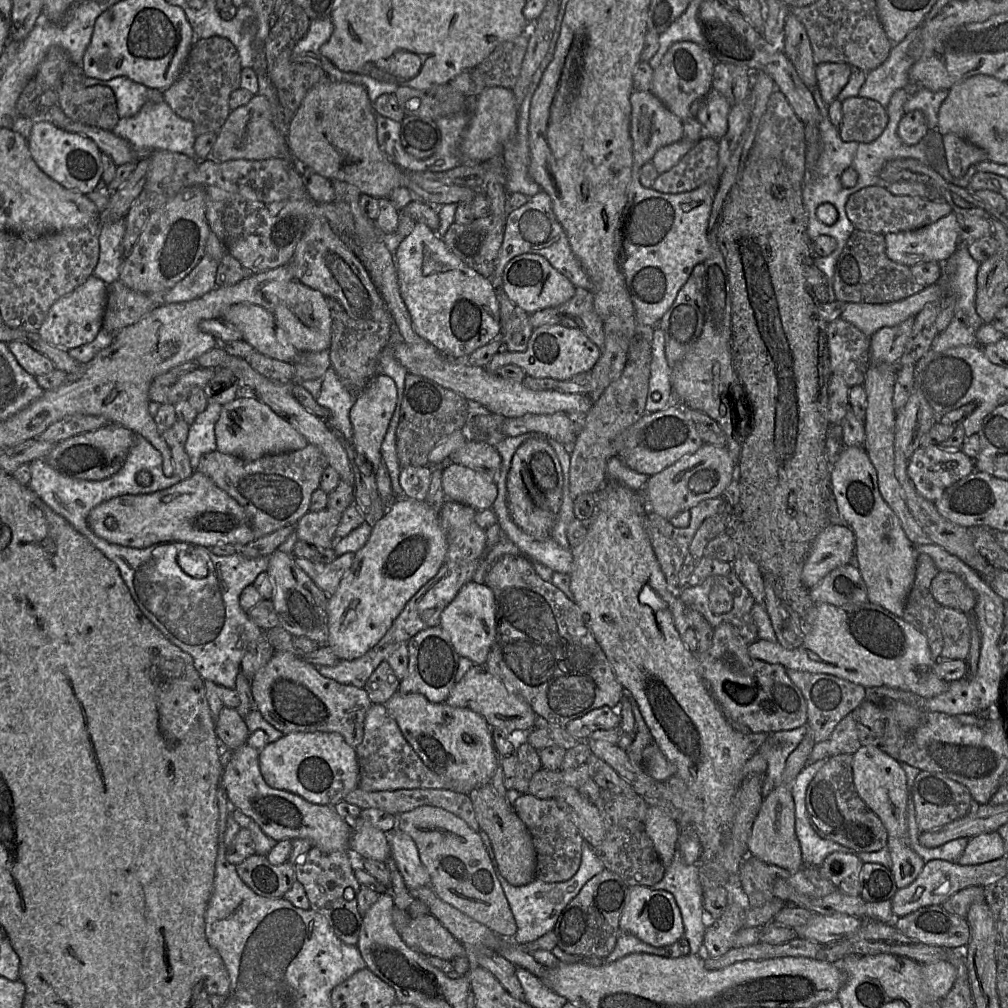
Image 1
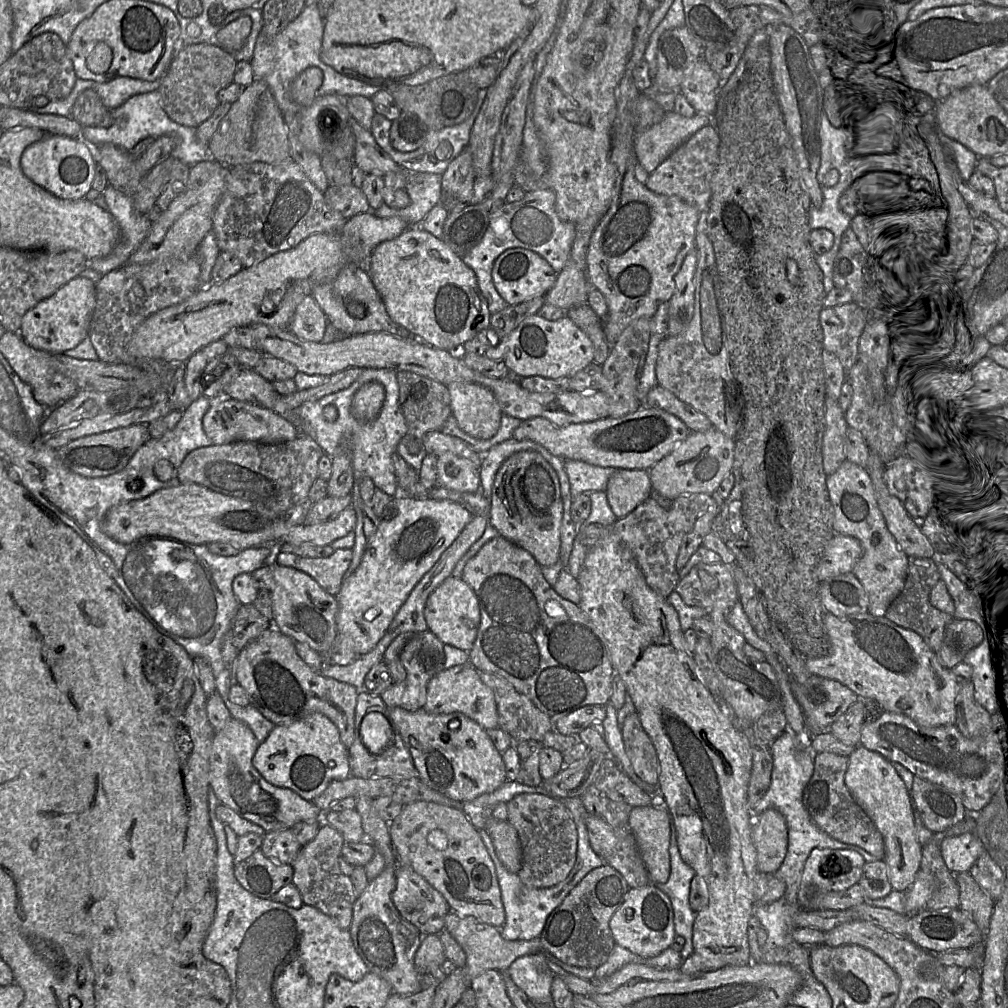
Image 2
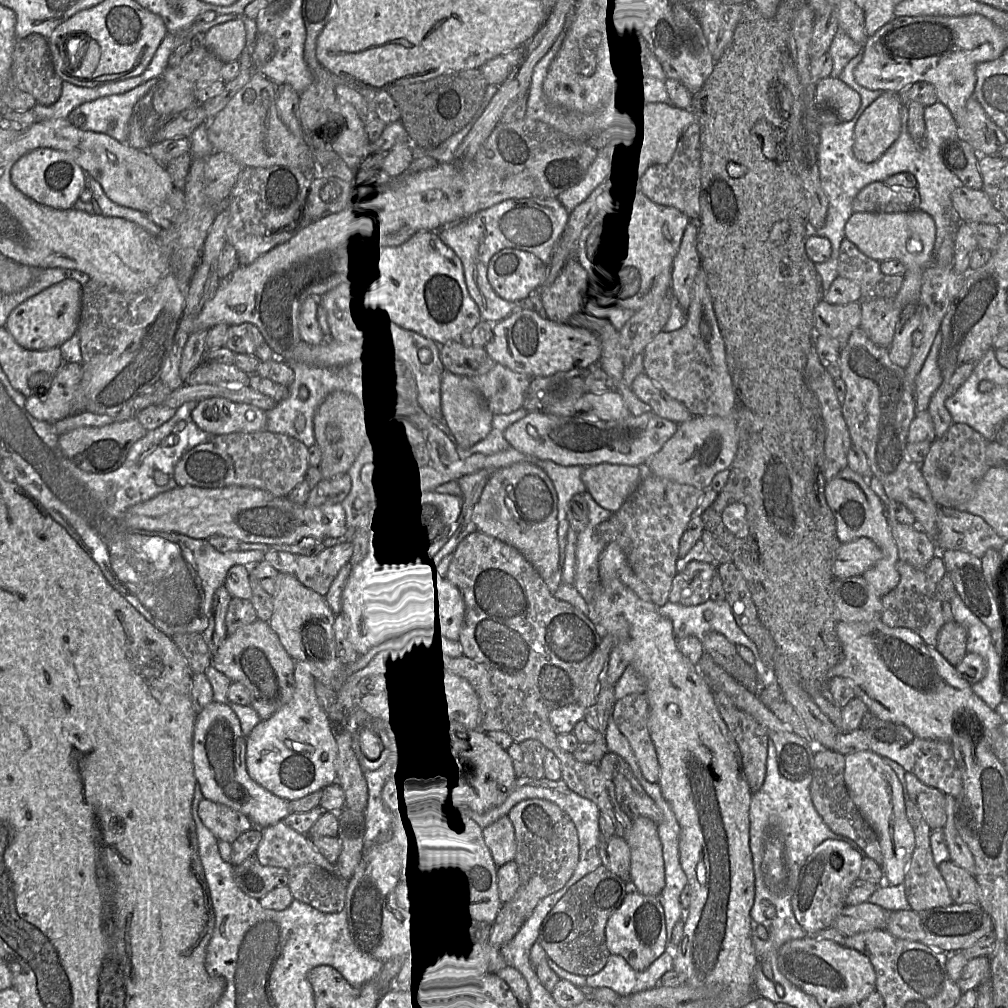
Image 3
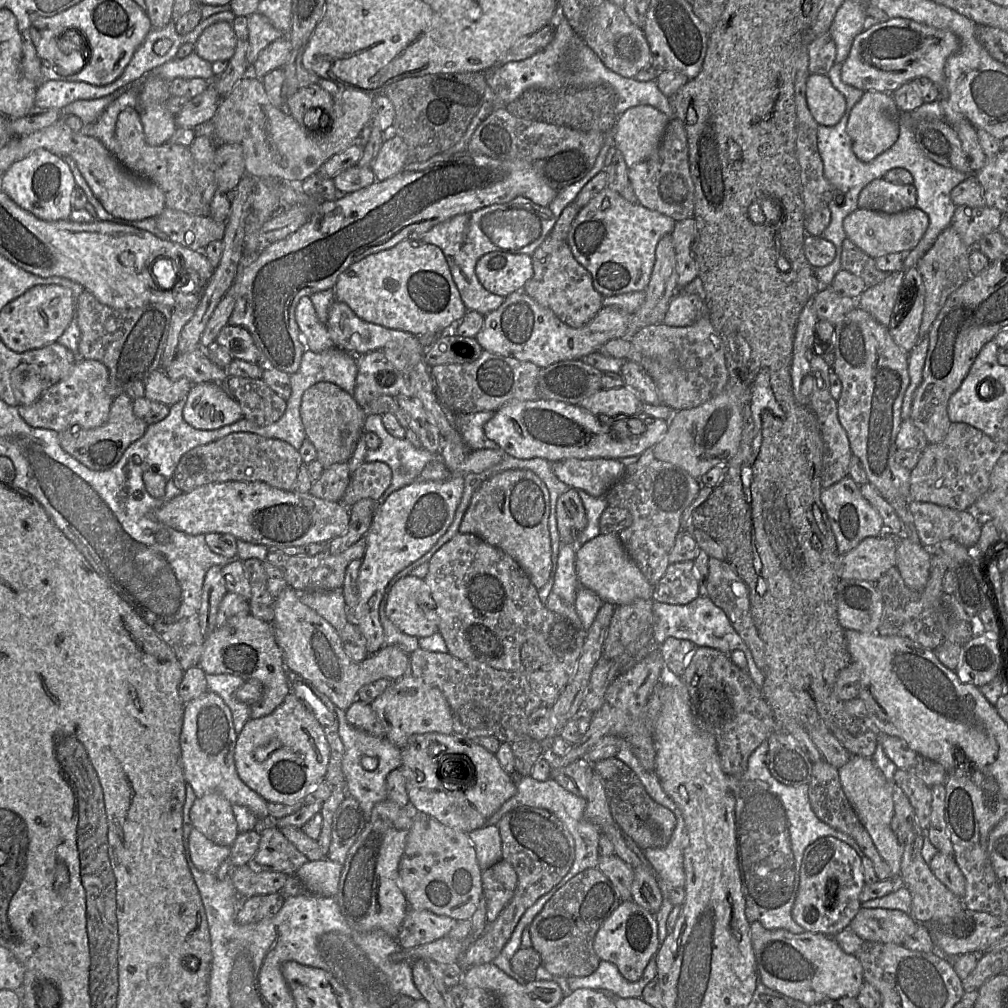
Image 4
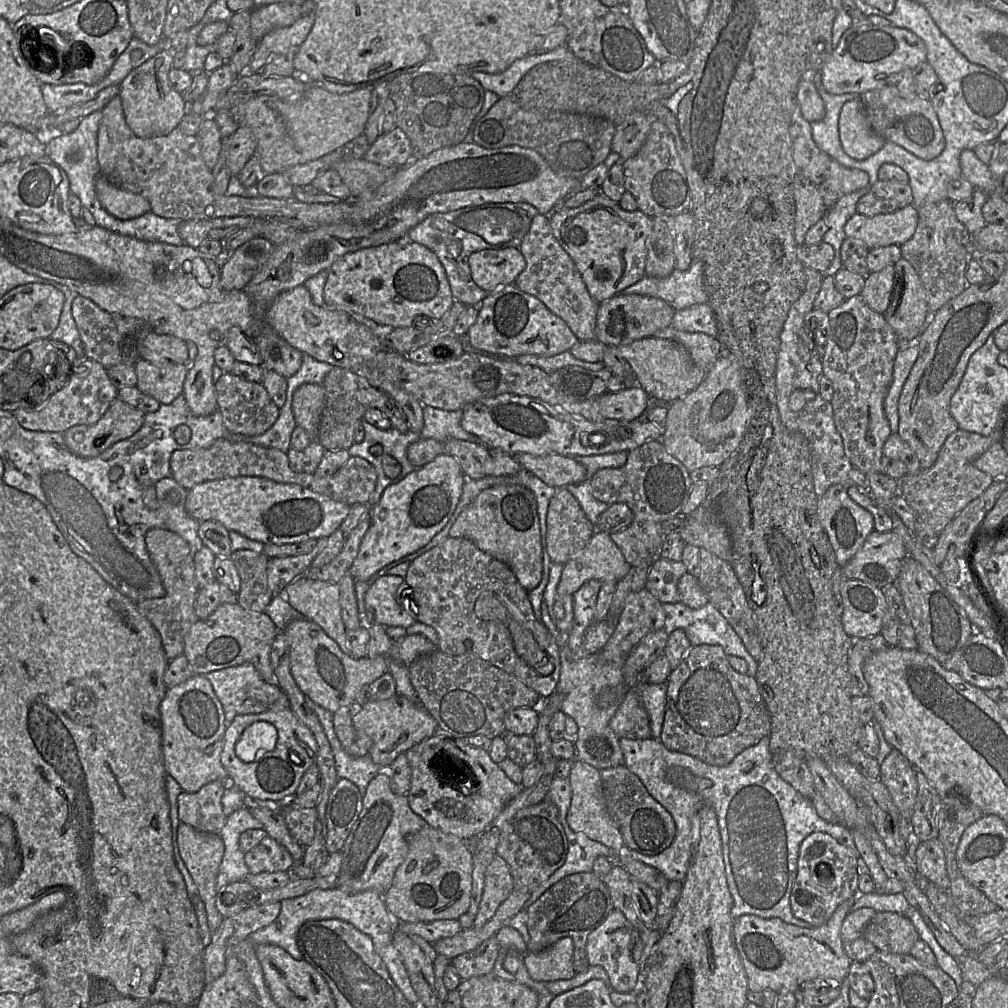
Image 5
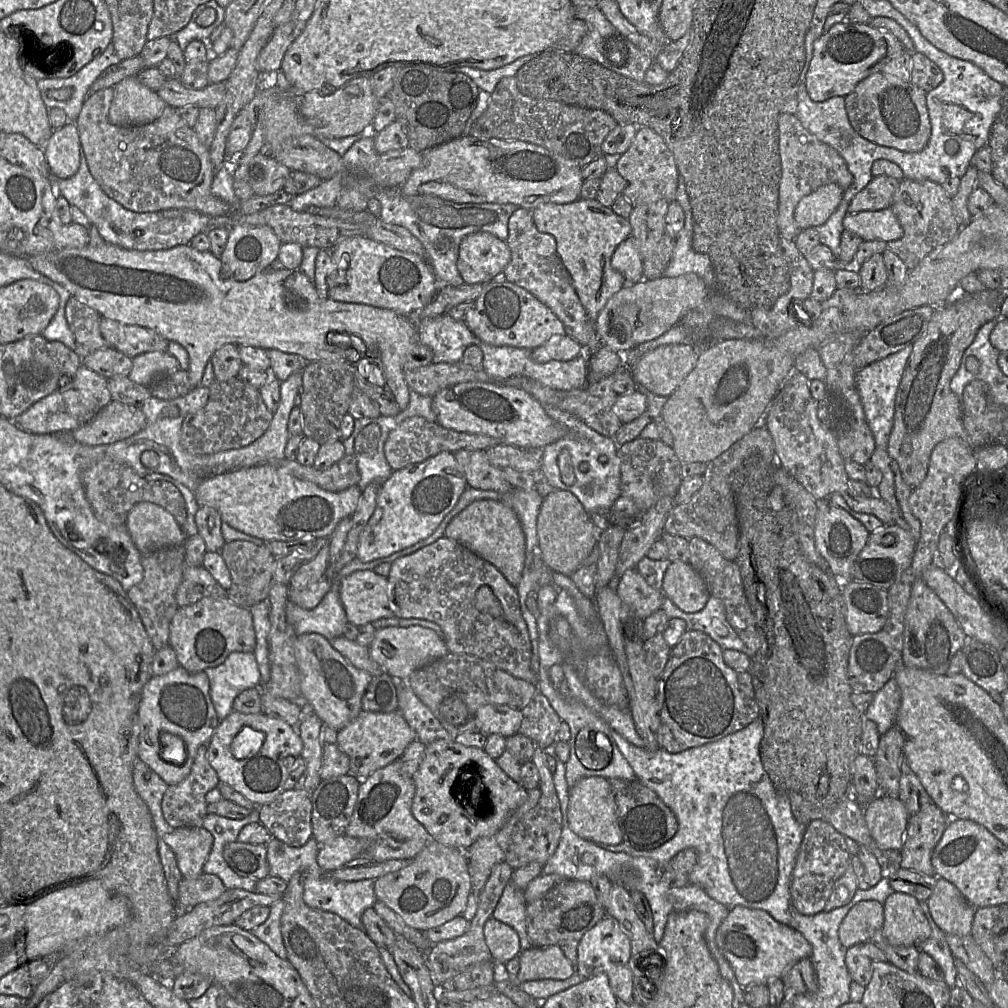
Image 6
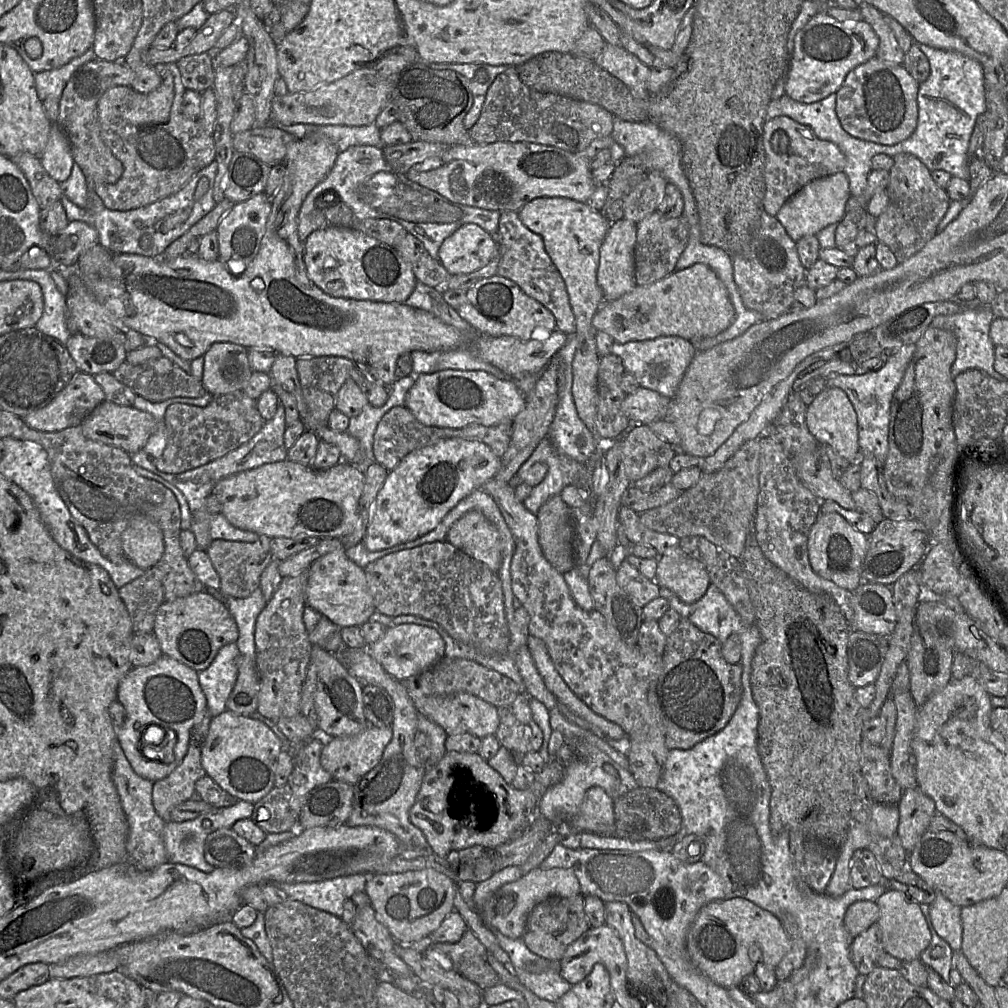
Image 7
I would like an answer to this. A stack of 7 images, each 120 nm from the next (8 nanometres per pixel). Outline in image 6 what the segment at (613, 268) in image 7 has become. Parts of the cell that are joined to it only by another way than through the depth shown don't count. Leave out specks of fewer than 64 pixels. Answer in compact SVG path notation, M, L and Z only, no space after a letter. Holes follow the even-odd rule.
M634 237L623 240L611 258L612 267L625 278L625 286L631 286L643 279L643 263Z

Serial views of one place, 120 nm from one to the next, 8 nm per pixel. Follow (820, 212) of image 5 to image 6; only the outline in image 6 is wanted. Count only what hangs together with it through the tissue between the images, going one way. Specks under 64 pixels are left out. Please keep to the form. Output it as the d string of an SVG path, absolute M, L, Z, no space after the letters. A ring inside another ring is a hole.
M781 113L778 118L778 130L781 180L777 226L782 238L795 241L801 231L794 218L799 201L826 184L837 184L845 191L852 184L853 176L840 153L805 129L795 115Z

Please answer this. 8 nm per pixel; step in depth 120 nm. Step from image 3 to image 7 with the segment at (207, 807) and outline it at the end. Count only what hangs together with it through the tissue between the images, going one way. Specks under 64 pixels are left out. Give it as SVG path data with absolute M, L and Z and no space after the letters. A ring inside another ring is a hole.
M209 712L190 732L187 752L182 761L165 778L153 782L152 802L157 814L170 820L171 810L195 795L195 783L206 776L201 764L201 751L206 741L211 720Z

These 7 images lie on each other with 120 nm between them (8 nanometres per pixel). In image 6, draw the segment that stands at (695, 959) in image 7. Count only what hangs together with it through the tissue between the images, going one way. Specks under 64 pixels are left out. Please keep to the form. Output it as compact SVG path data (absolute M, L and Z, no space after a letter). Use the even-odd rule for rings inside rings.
M736 906L730 909L727 917L716 933L716 944L726 960L731 965L737 982L741 987L751 983L766 984L771 978L782 978L792 966L804 958L810 958L812 946L797 930L776 921L768 912Z

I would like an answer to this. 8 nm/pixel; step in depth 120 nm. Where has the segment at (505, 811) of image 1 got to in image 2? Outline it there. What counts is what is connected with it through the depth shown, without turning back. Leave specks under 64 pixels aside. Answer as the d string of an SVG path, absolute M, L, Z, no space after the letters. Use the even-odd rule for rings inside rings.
M493 817L487 820L484 829L501 863L509 872L517 874L522 867L522 849L516 829L507 820Z

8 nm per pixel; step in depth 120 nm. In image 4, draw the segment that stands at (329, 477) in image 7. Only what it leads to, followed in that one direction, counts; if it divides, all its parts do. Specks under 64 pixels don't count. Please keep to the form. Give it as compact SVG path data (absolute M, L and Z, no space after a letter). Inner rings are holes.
M226 481L202 485L174 497L153 512L153 517L167 526L190 535L211 532L229 533L236 539L267 547L301 546L328 543L342 535L350 524L350 511L341 502L317 498L311 493L284 491L261 481Z

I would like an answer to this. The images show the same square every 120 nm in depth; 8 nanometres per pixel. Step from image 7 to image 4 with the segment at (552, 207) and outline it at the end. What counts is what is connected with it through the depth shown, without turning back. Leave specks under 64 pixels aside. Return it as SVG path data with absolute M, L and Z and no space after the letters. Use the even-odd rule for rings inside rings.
M606 187L581 208L568 236L574 258L591 274L594 288L603 296L645 291L655 264L659 240L672 234L676 221L640 203L627 201L621 193Z

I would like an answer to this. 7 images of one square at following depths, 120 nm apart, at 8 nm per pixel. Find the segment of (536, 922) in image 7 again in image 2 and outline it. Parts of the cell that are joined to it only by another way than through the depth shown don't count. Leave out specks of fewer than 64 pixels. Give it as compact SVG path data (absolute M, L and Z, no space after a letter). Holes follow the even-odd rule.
M606 863L590 871L548 916L539 936L544 953L576 967L597 969L604 964L616 944L609 927L610 919L625 901L629 889L624 877Z

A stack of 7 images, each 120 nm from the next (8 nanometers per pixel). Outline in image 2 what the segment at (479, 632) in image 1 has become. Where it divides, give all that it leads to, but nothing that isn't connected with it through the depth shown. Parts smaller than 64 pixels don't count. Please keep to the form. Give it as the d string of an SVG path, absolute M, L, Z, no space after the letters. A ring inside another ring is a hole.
M454 576L445 579L428 597L424 615L428 631L432 632L443 644L469 653L480 624L480 608L475 593L467 583Z

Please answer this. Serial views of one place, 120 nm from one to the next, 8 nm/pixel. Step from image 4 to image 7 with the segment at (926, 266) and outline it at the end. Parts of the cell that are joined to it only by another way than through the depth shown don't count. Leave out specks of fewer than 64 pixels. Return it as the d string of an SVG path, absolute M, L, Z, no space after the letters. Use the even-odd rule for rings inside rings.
M899 153L893 156L893 160L886 189L889 205L876 218L873 233L878 241L886 244L898 261L902 262L919 252L938 233L938 226L951 200L946 190L933 180L928 167L916 156Z

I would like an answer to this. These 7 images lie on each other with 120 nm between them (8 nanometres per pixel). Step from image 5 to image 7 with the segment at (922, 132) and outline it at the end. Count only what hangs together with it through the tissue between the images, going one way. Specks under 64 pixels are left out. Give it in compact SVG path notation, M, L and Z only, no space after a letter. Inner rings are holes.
M877 56L851 70L836 94L836 114L851 136L882 145L909 138L918 121L917 94L920 83L906 70Z

